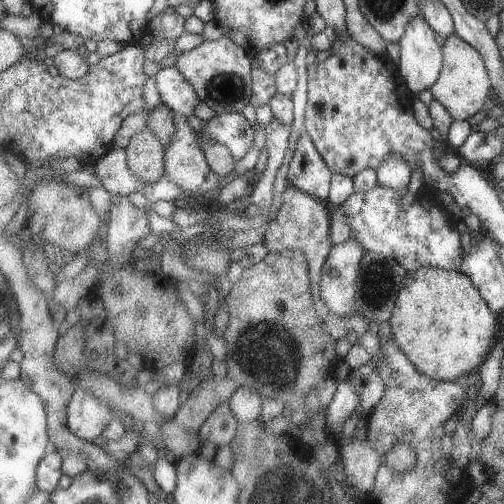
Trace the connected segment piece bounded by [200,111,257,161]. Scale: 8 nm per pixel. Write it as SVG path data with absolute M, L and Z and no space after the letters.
M242 111L216 113L207 122L200 135L210 142L218 141L227 145L237 161L241 160L249 152L249 148L257 142L257 130Z

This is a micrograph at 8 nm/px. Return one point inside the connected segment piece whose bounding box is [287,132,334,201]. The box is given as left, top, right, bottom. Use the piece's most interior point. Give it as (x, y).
(308, 170)

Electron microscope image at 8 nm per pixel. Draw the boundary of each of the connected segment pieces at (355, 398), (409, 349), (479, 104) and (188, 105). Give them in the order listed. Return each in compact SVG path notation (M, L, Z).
M349 379L338 383L334 399L324 410L326 426L332 438L335 438L343 430L343 424L353 416L353 412L360 404L360 394Z
M423 267L408 273L389 321L398 348L407 354L420 373L438 381L453 381L463 374L477 372L484 364L498 339L499 319L500 313L490 307L471 276L463 271Z
M451 34L442 46L444 65L442 74L437 82L431 86L434 98L439 100L452 116L459 120L469 120L477 114L489 100L492 82L482 53L469 42L463 40L459 34Z
M172 61L166 62L155 75L161 101L176 113L191 116L200 98L194 85Z

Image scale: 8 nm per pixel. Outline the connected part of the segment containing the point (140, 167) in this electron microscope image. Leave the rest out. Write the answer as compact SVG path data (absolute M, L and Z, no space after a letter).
M151 128L131 138L126 148L128 164L146 185L159 182L166 173L166 149Z

